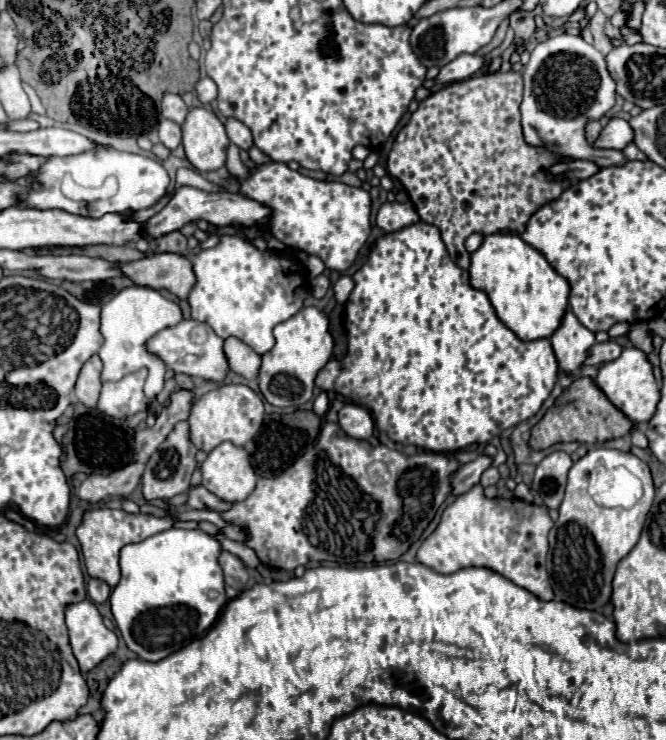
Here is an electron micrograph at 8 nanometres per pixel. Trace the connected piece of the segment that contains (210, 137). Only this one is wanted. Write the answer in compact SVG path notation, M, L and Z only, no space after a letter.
M208 106L190 108L182 124L182 146L188 162L198 170L218 170L226 162L228 136L224 124Z

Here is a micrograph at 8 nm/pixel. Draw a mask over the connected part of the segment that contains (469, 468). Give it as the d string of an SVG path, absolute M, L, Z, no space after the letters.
M486 454L478 456L478 458L476 458L474 462L470 462L470 464L460 466L460 470L454 474L454 480L452 480L452 486L454 486L452 494L464 494L466 490L470 490L474 484L480 482L482 472L484 472L486 468L490 468L490 466L492 466L492 458L486 456Z

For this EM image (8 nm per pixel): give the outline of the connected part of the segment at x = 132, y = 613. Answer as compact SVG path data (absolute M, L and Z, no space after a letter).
M170 528L120 552L120 584L110 594L110 606L126 646L142 660L158 662L206 634L228 602L220 566L220 542L200 528Z

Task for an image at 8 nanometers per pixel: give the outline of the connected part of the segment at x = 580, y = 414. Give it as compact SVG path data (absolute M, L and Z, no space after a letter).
M578 378L570 384L570 388L556 400L556 404L544 414L544 418L532 428L530 446L534 450L544 450L558 442L580 442L586 446L598 446L614 438L630 436L636 424L628 420L594 384L590 378Z

